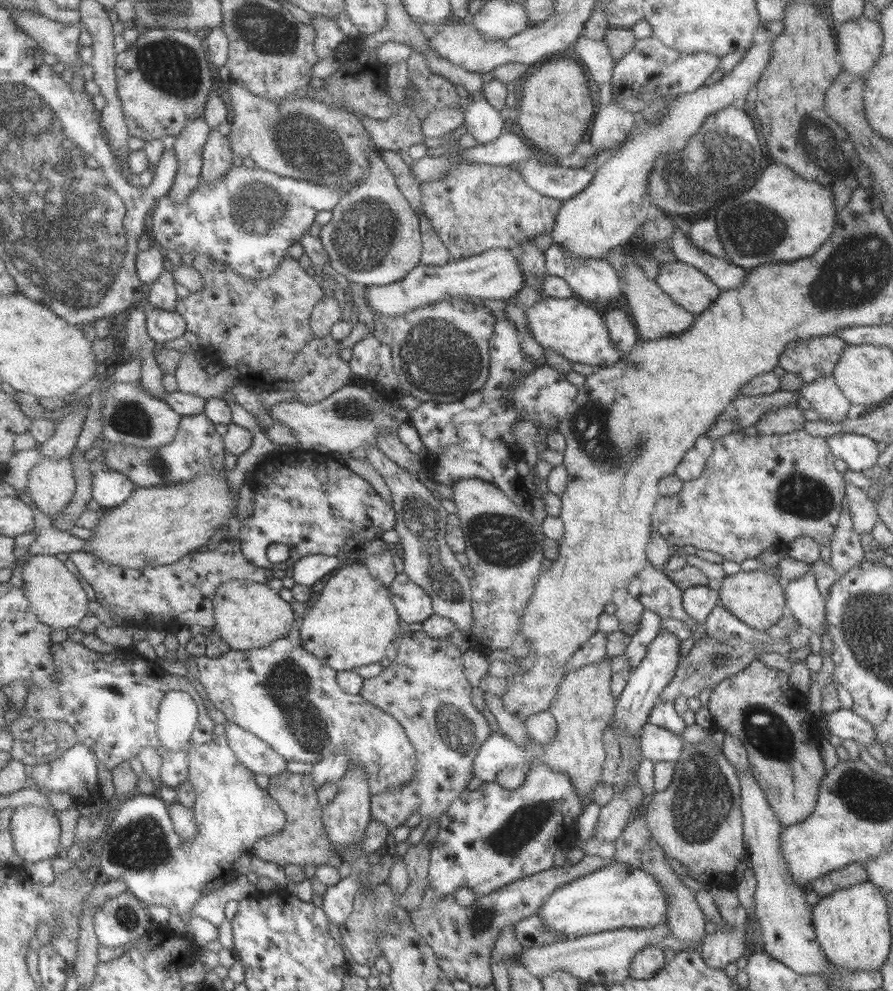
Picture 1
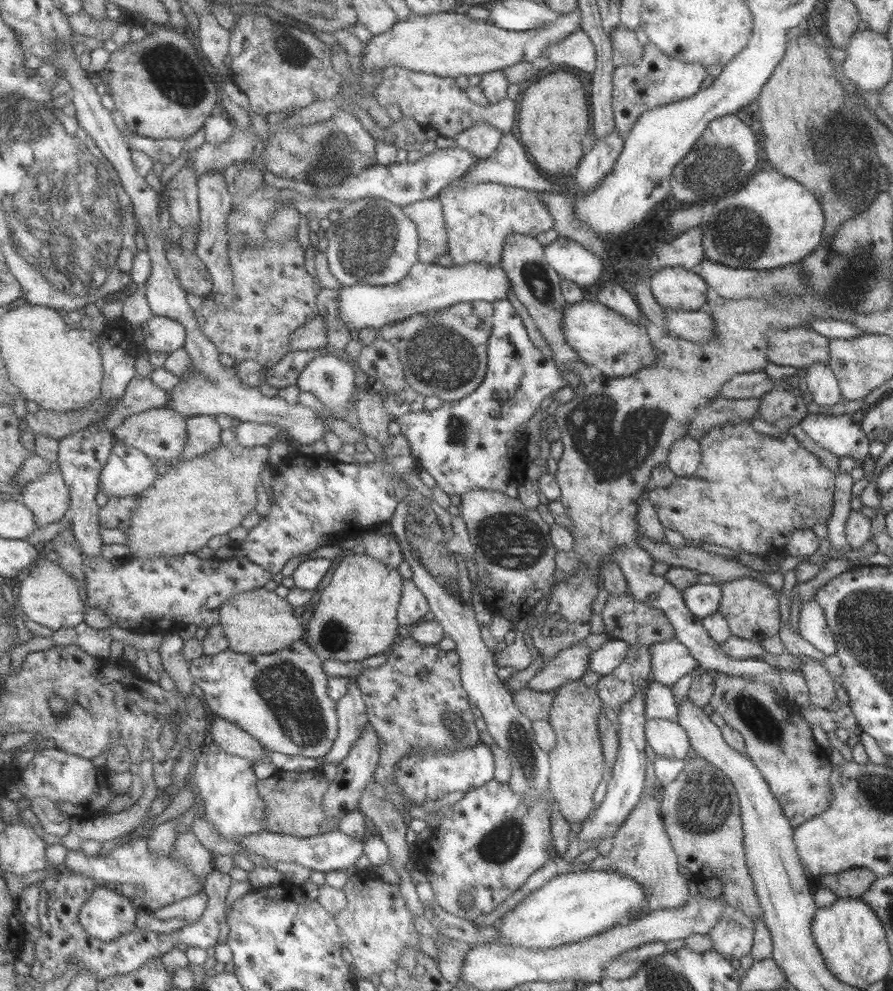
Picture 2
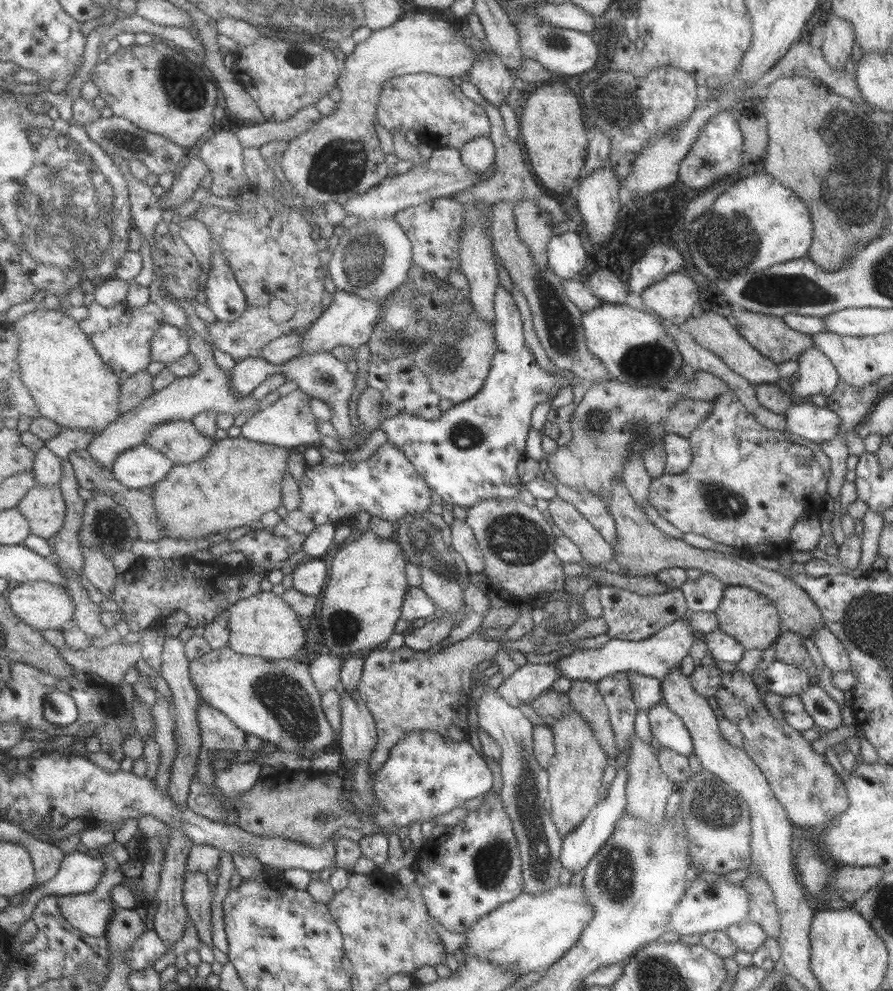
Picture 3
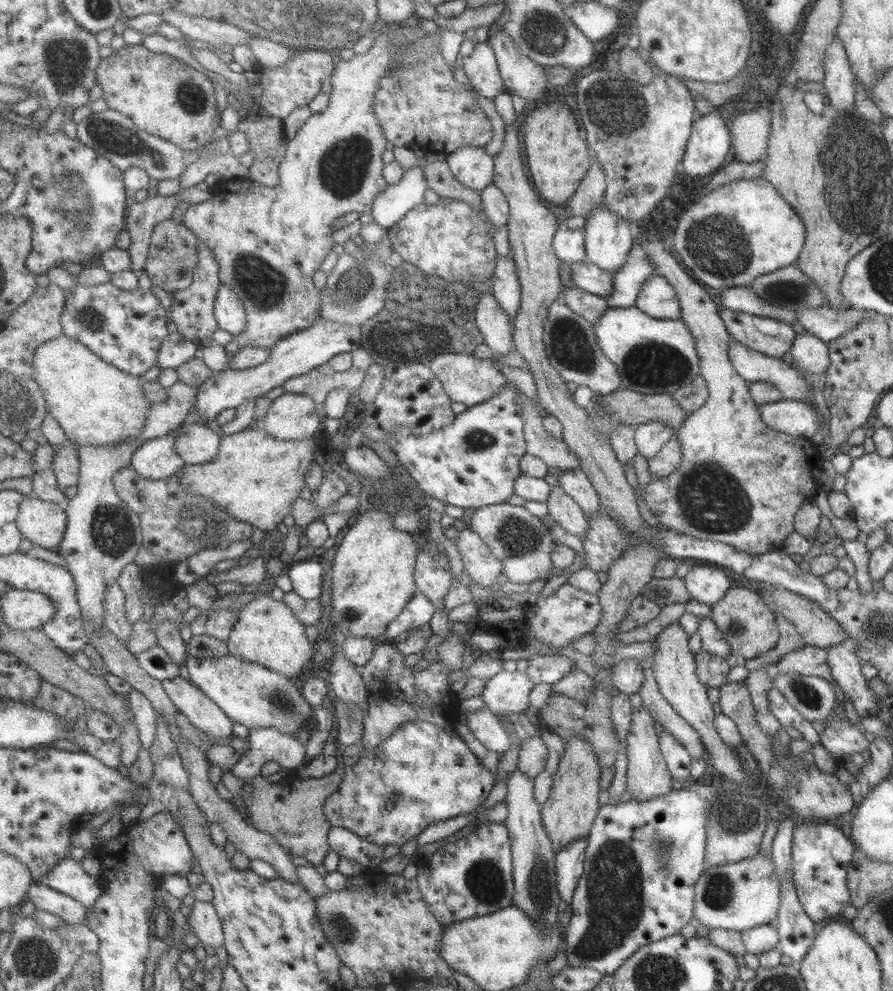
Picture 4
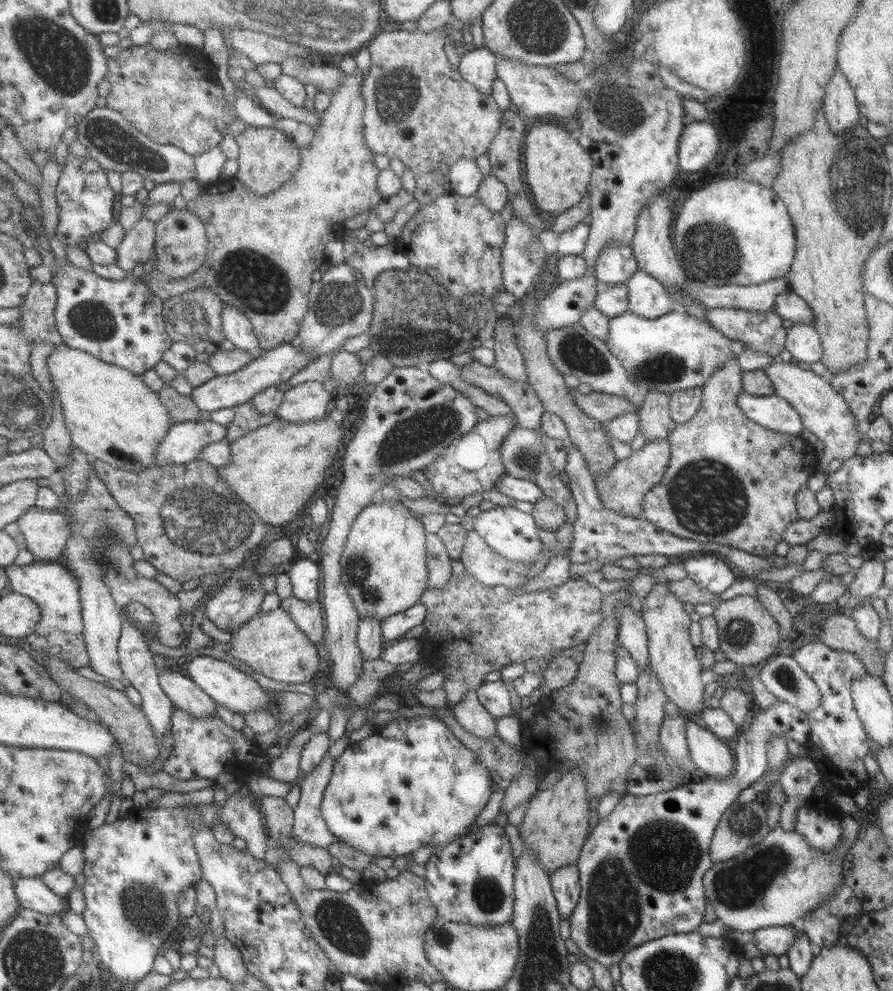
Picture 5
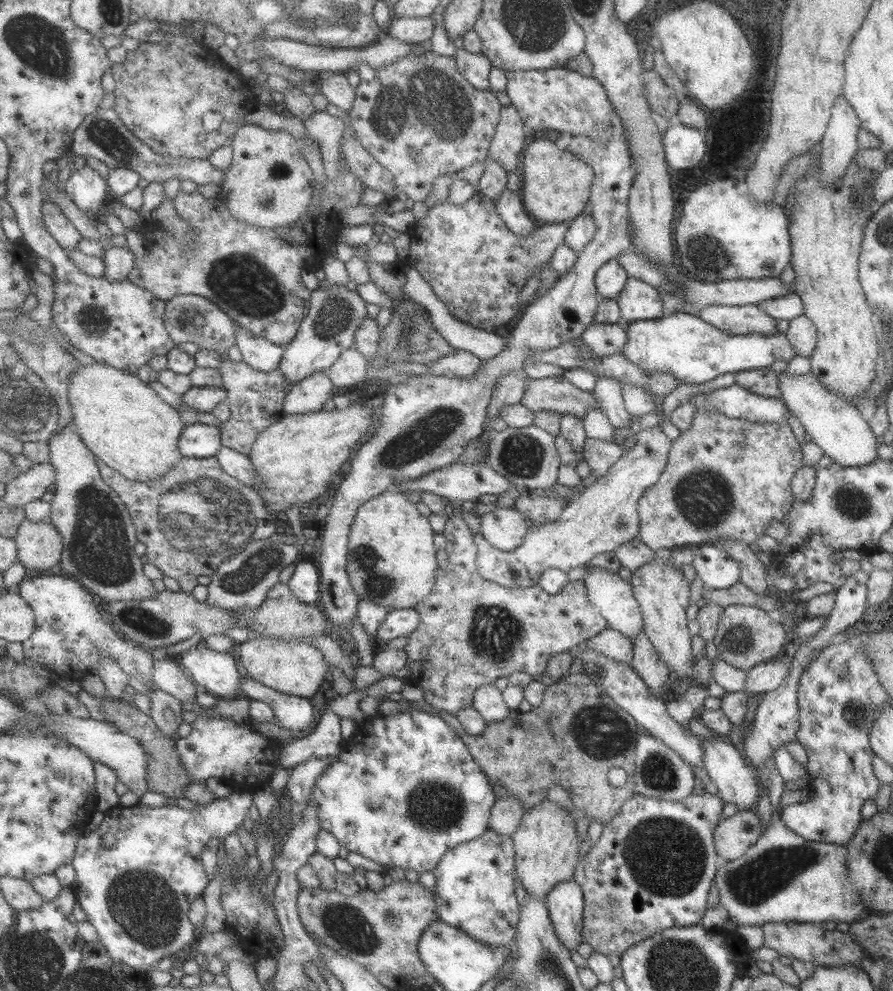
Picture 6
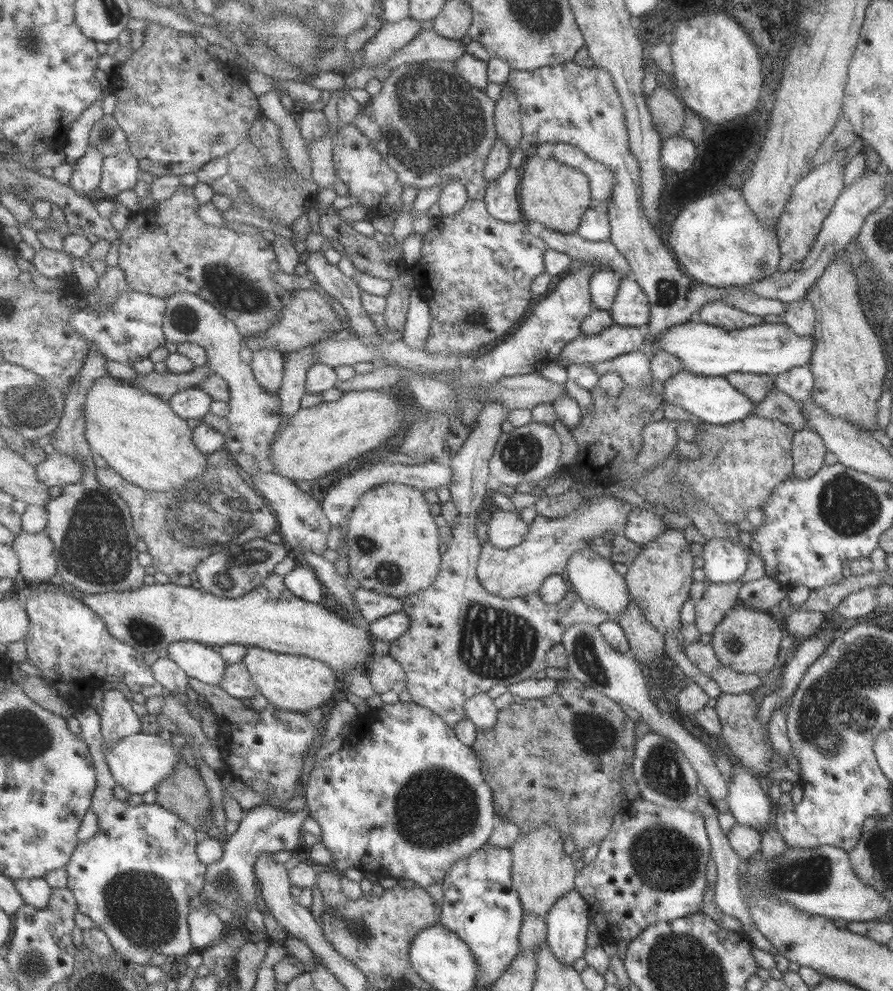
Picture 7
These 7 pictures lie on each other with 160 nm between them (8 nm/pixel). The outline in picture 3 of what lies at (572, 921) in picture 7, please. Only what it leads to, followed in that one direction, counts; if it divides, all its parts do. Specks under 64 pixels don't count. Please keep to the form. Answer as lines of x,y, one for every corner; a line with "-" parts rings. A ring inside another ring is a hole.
624,766
616,769
616,775
610,782
607,791
607,798
599,799
593,810
571,831
562,837
560,848
560,866
570,870
572,874
579,873
581,868
591,860
597,849
609,838
615,821
623,814
625,806
624,786
627,780
627,773

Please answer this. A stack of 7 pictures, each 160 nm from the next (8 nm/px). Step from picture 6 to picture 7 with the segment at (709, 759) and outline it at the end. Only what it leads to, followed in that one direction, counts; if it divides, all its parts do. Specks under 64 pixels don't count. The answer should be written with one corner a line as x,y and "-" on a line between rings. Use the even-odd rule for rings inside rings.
732,764
731,771
733,775
726,796
728,810
735,823
762,833
768,829
769,810
773,802
768,797
762,780
753,776
742,764

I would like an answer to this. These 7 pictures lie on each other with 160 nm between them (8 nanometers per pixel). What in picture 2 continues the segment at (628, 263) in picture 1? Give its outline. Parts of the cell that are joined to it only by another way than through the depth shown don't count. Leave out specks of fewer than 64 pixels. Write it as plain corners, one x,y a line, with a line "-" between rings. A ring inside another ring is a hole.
662,308
668,320
668,329
671,336
683,341
705,344
714,340
714,320
706,308
694,311
671,310

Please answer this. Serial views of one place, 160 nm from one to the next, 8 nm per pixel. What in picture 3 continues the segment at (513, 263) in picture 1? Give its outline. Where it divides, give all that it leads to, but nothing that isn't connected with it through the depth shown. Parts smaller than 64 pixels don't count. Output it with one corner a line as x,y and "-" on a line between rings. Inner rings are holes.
337,290
334,299
329,305
328,309
324,310
324,314
320,316
315,324
308,330
302,333
304,341
302,342
301,355
305,354
319,354
320,352
332,352
338,346
349,346
354,349
361,348
364,344
368,344
371,335
373,334
373,327
376,326
377,319
380,318
382,312
380,306
383,300
387,299
388,295
384,298
376,298
376,300
364,300
356,294
345,292
344,290

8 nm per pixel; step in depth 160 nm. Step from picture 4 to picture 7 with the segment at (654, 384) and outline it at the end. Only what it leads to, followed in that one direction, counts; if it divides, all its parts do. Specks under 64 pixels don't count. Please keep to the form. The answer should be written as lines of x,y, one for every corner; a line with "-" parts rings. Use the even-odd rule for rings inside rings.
687,320
658,336
654,348
673,354
681,361
682,368
693,374
724,377
736,372
775,376
809,363
814,347
812,335
799,336
783,322
761,322
747,328
726,329

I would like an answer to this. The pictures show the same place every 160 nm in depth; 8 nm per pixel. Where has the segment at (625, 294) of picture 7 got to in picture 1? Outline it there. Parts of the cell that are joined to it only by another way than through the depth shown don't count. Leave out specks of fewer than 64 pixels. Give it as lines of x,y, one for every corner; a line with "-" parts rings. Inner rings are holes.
678,261
660,264
653,283
675,304
694,315
703,312
721,292
701,272

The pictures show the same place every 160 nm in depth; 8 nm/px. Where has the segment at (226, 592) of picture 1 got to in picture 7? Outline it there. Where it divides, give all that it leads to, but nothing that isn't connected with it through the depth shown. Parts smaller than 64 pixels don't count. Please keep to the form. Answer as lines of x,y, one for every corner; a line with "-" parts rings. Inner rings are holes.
248,648
246,664
253,681
257,684
270,704
279,708
296,713
309,712
314,708
319,708
327,702
333,702
332,698
338,697
337,682
340,675
333,671
329,665
321,660
307,656
285,655
271,652
263,648

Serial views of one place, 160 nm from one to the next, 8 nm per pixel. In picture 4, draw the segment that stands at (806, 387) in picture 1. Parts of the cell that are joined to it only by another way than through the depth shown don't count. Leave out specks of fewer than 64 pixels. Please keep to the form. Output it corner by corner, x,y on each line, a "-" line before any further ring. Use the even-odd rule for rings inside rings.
796,334
788,350
792,356
792,364
801,368
807,376
816,377
825,372
828,365
828,348
814,334

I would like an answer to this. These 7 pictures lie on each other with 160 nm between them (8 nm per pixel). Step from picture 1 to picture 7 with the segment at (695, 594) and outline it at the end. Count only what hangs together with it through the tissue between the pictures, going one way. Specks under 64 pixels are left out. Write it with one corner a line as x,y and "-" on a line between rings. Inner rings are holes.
707,539
702,544
702,559
704,565
702,570
704,576
707,577
711,583
728,583
735,582
741,578
747,562
749,560
750,547
745,547
740,541
732,541
729,539

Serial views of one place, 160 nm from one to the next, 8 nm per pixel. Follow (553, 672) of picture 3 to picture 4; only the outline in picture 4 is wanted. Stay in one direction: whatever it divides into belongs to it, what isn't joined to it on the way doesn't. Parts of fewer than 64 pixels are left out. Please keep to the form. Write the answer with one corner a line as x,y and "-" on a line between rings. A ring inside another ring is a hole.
501,671
485,680
480,697
493,714
521,713
528,707
527,696
534,686
525,672

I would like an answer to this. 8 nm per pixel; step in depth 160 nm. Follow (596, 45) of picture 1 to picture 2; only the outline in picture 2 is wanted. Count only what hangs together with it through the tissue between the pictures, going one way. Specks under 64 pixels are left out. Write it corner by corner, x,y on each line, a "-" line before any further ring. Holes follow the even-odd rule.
581,29
570,32
555,44
549,43
540,56
540,63
549,69
581,70
587,75
595,70
597,62
593,43

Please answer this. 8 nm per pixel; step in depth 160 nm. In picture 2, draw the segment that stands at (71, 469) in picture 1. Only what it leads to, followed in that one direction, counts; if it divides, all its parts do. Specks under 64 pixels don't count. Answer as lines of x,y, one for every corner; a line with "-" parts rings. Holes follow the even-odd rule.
61,470
51,471
30,482
22,496
22,503
35,513
38,527
61,522
70,514
72,496

